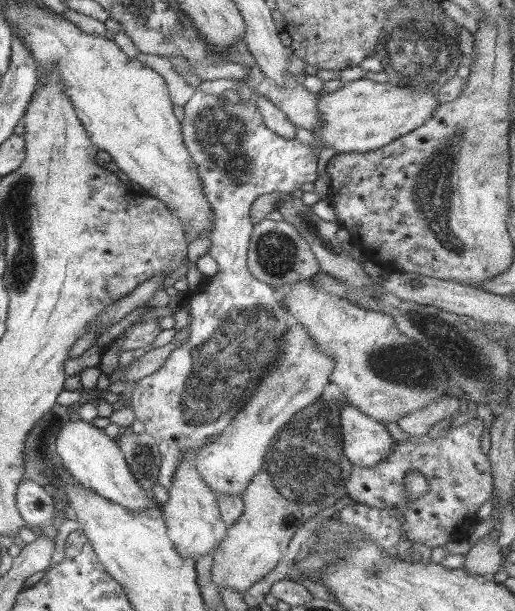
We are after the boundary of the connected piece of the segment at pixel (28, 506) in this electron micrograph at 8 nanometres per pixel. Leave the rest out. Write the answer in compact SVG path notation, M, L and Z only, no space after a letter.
M22 479L17 488L17 507L25 520L25 525L37 530L40 526L55 526L62 523L66 512L55 508L55 501L33 480Z

